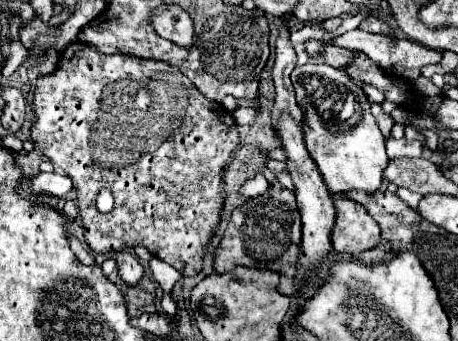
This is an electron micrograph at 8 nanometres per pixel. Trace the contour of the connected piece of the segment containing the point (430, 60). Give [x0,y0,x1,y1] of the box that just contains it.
[304,29,442,81]

